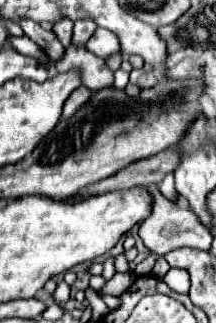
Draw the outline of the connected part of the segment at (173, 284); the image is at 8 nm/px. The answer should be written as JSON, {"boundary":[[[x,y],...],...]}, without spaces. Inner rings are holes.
{"boundary":[[[170,269],[162,281],[176,293],[188,293],[190,289],[190,277],[186,269]]]}

